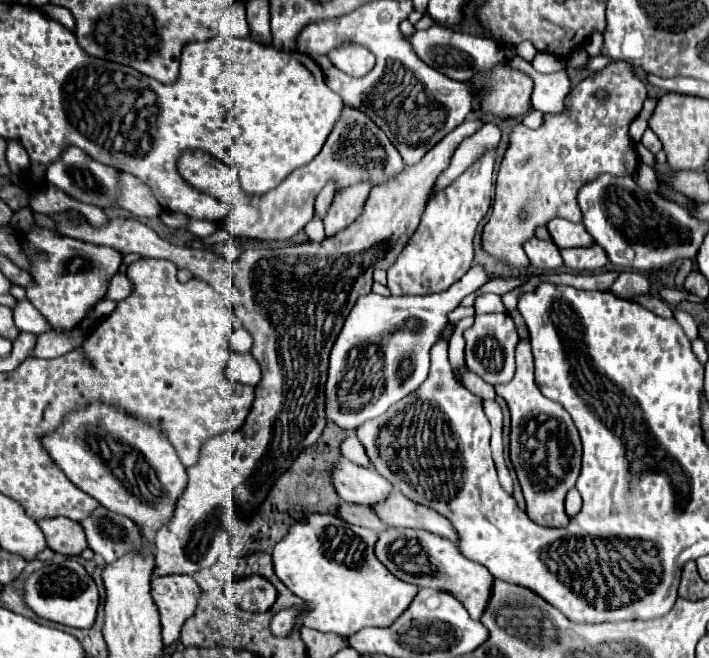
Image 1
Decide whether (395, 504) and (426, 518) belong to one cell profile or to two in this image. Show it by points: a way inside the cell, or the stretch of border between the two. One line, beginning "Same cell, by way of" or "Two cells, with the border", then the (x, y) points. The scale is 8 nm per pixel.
Same cell, by way of (410, 512)

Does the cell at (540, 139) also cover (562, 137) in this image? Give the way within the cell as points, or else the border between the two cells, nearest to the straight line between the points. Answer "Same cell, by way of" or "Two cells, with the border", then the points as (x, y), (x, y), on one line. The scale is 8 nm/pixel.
Same cell, by way of (551, 134)

